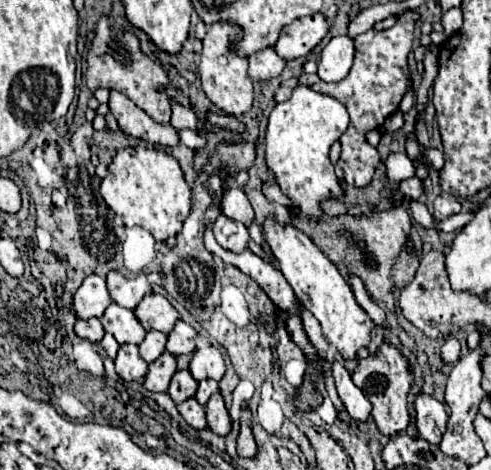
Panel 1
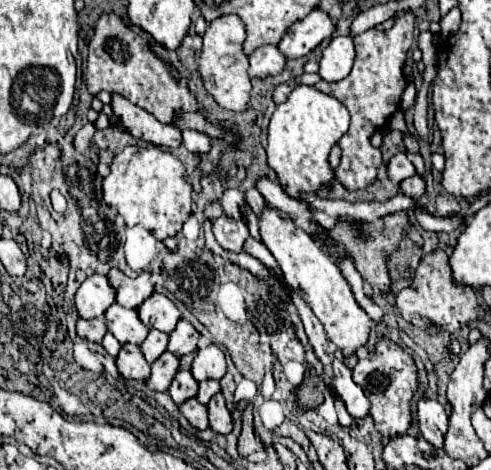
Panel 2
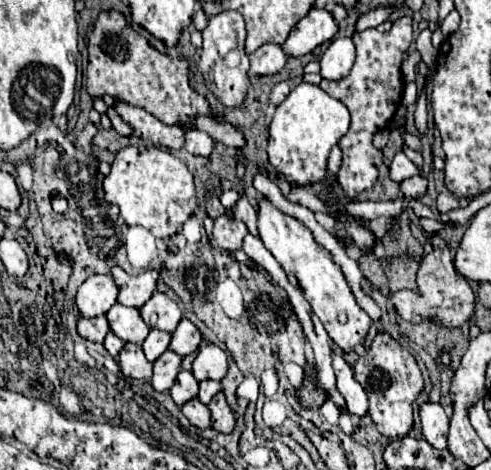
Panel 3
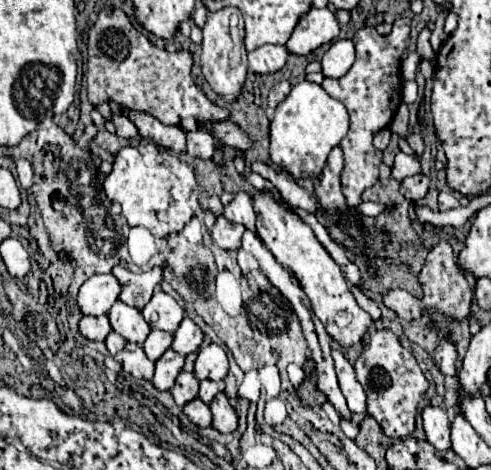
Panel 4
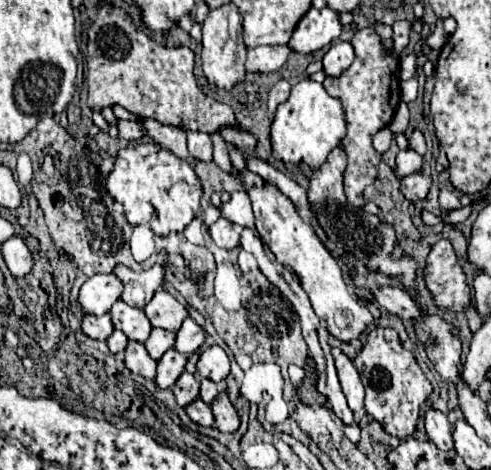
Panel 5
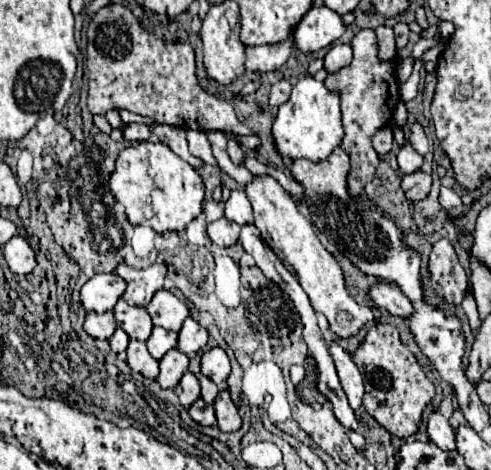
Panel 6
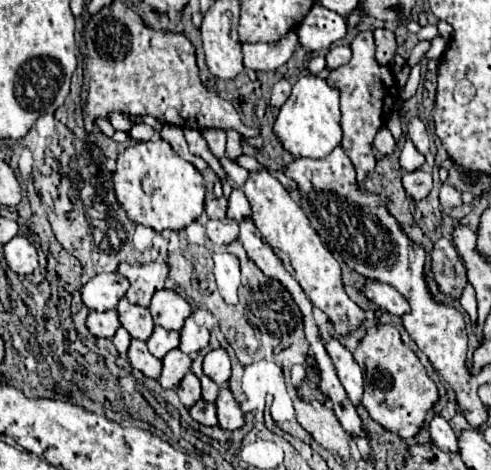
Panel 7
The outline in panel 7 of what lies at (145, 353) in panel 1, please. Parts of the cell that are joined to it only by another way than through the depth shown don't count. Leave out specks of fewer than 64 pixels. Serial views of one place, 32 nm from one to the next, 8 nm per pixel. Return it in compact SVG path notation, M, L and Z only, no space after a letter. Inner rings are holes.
M156 326L146 344L148 344L148 350L150 350L152 356L162 358L162 356L164 356L166 352L170 352L172 348L178 348L178 344L180 344L180 334Z

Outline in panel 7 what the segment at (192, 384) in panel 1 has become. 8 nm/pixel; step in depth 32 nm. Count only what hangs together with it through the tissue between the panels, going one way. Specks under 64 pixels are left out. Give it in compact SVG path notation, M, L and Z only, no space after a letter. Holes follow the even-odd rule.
M188 372L182 378L182 382L178 384L176 394L186 408L192 408L192 404L196 404L196 400L200 400L200 380L192 372Z

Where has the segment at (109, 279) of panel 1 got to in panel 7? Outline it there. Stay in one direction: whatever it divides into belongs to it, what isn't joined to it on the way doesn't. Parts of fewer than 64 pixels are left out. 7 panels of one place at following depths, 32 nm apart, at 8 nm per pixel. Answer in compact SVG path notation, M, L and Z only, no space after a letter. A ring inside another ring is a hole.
M122 262L118 266L118 274L124 276L130 282L130 288L126 292L126 298L130 304L148 306L154 292L164 288L164 280L168 276L168 264L166 262L150 262L146 266L130 266Z

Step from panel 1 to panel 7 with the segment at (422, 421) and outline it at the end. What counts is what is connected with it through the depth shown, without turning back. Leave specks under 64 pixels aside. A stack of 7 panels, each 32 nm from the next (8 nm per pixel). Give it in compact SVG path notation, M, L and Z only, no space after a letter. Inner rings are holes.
M434 416L430 420L430 438L444 452L458 452L458 448L456 448L456 434L450 428L448 420L444 420L442 416Z

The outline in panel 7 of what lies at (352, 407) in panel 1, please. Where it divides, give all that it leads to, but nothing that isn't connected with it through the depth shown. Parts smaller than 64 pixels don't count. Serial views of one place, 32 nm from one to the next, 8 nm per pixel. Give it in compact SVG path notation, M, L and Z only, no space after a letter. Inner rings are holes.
M336 338L326 340L326 348L328 348L328 354L334 362L338 378L340 378L352 406L358 406L362 400L362 392L364 392L364 378L362 378L360 366L354 362L350 350L344 348Z

